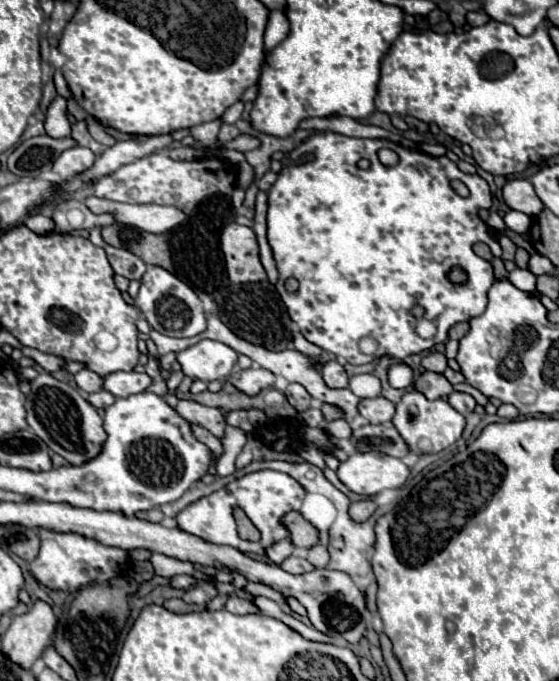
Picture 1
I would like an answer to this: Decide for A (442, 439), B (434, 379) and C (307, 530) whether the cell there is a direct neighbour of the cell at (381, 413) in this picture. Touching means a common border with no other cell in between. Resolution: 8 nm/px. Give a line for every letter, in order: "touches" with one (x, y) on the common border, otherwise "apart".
A: touches (393, 413)
B: apart
C: apart

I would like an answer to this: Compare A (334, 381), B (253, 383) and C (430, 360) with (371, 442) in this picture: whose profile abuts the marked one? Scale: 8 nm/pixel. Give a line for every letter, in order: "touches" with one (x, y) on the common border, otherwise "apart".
A: apart
B: apart
C: apart

